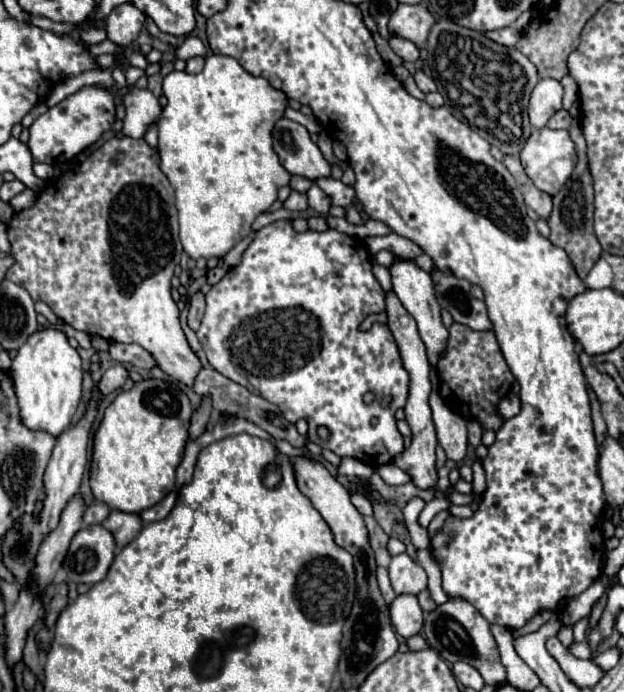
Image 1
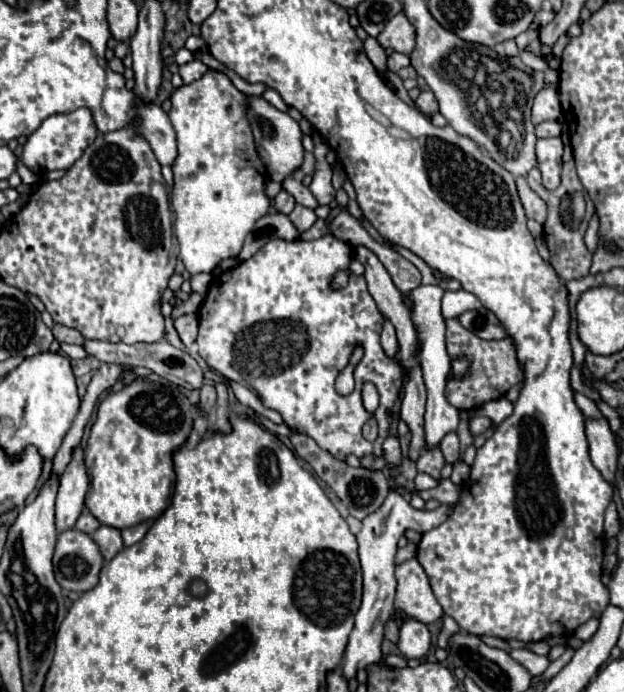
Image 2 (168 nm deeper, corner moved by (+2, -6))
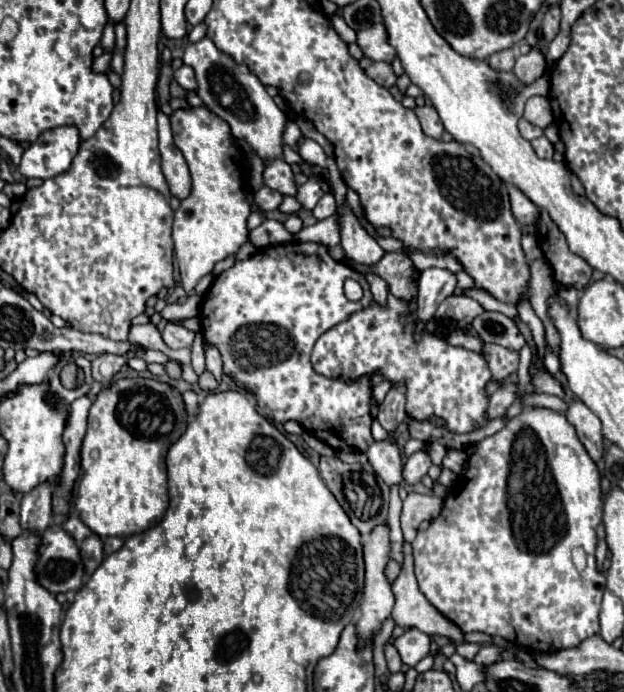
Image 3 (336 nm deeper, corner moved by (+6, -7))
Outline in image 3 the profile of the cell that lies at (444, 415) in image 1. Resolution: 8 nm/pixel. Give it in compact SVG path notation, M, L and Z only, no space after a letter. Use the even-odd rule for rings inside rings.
M449 450L449 454L443 460L443 466L447 470L451 470L453 474L457 474L457 476L465 470L465 464L467 464L467 456L463 452L459 452L459 450Z

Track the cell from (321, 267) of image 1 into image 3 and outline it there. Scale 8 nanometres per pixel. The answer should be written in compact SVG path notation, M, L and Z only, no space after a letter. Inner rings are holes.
M289 242L259 250L247 260L237 260L233 268L221 272L215 278L201 306L201 334L219 348L223 358L223 372L231 376L239 386L255 394L257 408L265 418L281 424L295 420L309 434L329 444L333 450L365 452L369 444L373 444L373 418L369 412L373 404L373 394L369 386L369 376L363 376L353 384L347 384L339 378L321 376L311 366L311 350L323 332L327 332L341 320L347 320L353 312L367 308L371 300L373 296L369 292L365 274L359 274L351 266L333 260L327 252L327 246L315 242ZM347 278L353 278L361 284L363 298L359 302L351 302L343 294L343 282Z

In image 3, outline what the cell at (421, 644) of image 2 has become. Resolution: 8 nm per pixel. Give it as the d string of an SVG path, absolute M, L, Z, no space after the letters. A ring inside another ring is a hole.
M405 630L403 636L395 638L395 648L407 666L415 666L429 654L429 636L419 630Z

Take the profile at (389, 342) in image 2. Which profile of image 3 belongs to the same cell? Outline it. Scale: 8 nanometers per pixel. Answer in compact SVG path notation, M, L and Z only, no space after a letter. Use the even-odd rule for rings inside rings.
M373 272L365 274L365 278L367 278L369 286L371 286L373 298L375 298L379 304L385 304L385 300L387 300L387 284L385 284L385 280L383 280L381 276L373 274Z

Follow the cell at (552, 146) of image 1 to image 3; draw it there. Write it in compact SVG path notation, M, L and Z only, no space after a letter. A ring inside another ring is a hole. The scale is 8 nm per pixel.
M545 136L535 138L535 140L531 142L531 146L533 146L533 150L537 152L539 158L553 158L553 144L551 144Z

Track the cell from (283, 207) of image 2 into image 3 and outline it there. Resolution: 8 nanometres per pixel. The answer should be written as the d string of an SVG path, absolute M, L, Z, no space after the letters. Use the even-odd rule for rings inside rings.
M269 186L259 188L259 190L255 192L255 196L253 196L253 202L257 204L257 208L259 208L261 212L277 210L277 208L279 208L279 204L281 204L281 200L283 200L283 196L281 196L277 190L269 188Z

